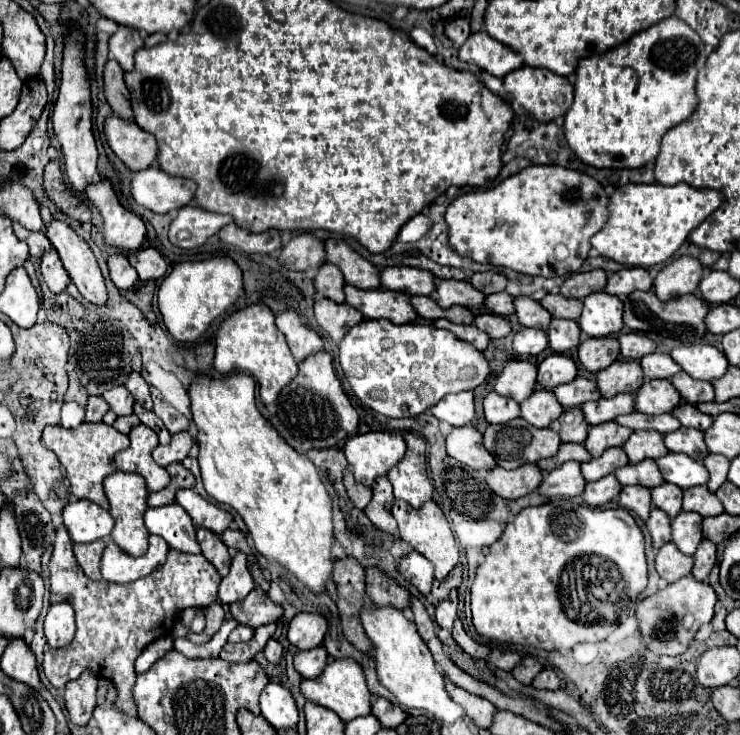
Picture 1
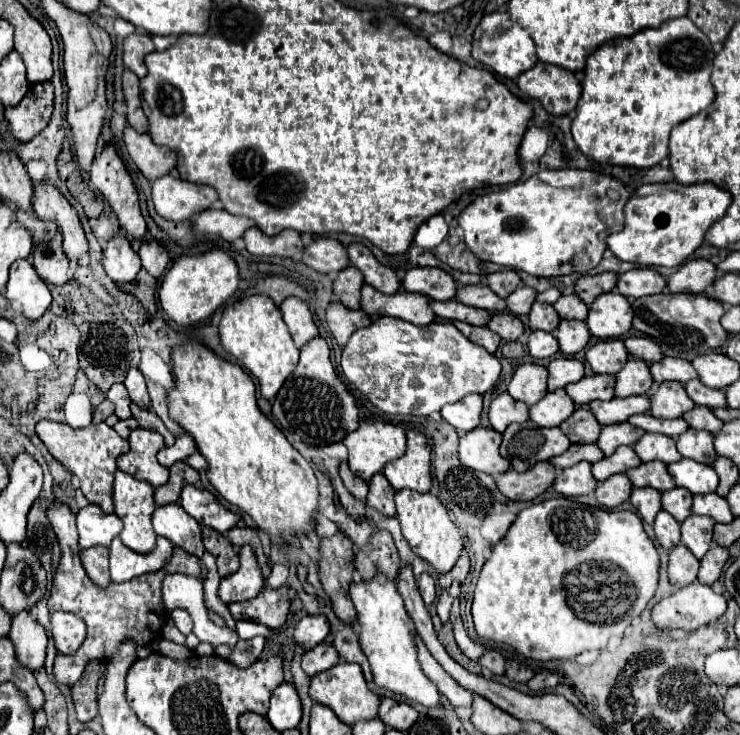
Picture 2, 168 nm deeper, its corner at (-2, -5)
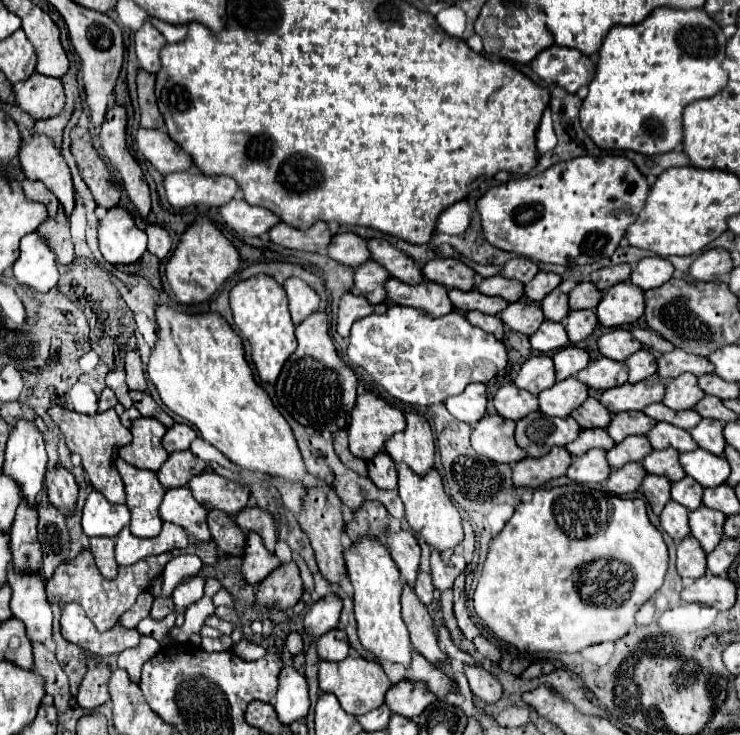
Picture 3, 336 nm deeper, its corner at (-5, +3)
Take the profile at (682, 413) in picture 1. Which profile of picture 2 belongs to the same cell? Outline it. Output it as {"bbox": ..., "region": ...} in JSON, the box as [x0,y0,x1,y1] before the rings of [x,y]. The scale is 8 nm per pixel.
{"bbox":[683,406,723,434],"region":[[[695,406],[693,410],[685,412],[683,418],[689,422],[691,428],[695,430],[707,430],[711,434],[717,434],[723,426],[723,422],[713,414],[711,408],[703,408],[703,406]]]}

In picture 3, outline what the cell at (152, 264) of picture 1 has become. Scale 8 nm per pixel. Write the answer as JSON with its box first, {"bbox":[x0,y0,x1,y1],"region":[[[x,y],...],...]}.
{"bbox":[146,226,172,260],"region":[[[146,226],[146,234],[148,234],[148,252],[154,254],[156,258],[164,260],[168,256],[168,252],[172,250],[172,240],[170,240],[170,234],[160,228],[160,226]]]}

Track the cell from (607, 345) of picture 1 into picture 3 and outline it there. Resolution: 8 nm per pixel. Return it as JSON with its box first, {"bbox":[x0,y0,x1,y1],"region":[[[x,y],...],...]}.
{"bbox":[598,328,642,362],"region":[[[624,328],[610,330],[598,338],[600,354],[616,362],[624,362],[630,354],[634,354],[640,348],[642,344],[638,344],[638,340],[634,340],[634,336]]]}

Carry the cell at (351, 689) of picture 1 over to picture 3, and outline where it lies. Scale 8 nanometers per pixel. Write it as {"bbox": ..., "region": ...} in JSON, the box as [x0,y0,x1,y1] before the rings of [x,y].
{"bbox":[318,656,390,716],"region":[[[350,656],[344,658],[342,662],[320,662],[318,682],[320,682],[322,692],[336,694],[340,706],[348,714],[354,714],[354,716],[366,714],[366,712],[382,706],[384,694],[390,688],[390,680],[378,662],[368,662],[364,658],[350,658]]]}

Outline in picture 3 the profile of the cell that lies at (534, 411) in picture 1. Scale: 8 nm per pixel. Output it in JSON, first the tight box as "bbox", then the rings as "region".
{"bbox":[538,378,588,418],"region":[[[566,378],[562,382],[556,382],[552,388],[538,394],[540,412],[546,416],[560,416],[560,418],[566,418],[586,398],[588,398],[588,388],[576,378]]]}

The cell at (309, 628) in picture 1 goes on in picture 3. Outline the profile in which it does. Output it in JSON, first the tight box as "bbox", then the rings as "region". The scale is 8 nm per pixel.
{"bbox":[304,594,342,638],"region":[[[332,594],[314,602],[304,618],[306,632],[314,638],[320,638],[322,634],[330,632],[332,628],[338,626],[340,610],[342,610],[342,600],[338,596],[332,596]]]}

